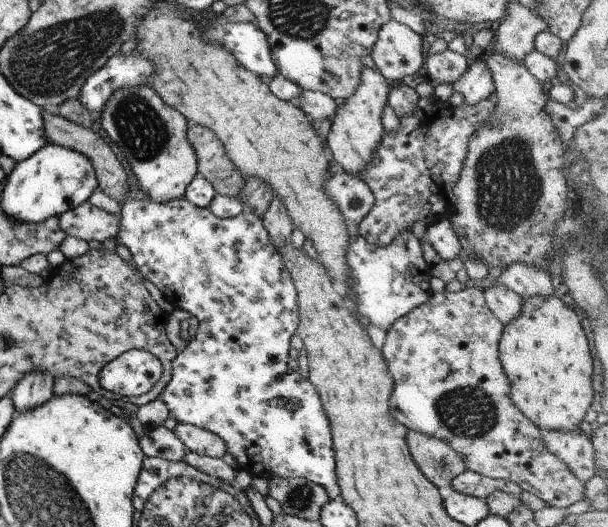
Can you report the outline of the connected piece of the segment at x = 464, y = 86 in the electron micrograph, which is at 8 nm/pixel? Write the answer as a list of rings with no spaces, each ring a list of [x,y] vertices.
[[[482,57],[469,59],[467,70],[455,82],[452,90],[463,96],[462,104],[476,106],[480,100],[486,100],[493,92],[493,82]]]

